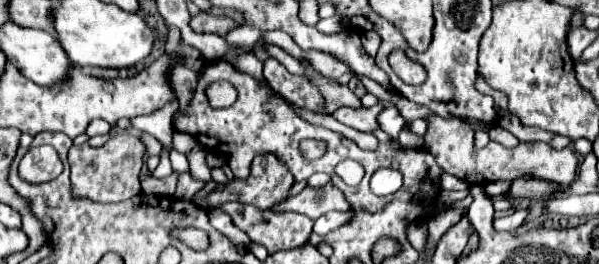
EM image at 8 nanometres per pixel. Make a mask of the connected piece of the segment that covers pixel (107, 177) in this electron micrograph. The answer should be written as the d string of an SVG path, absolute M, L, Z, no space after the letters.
M119 133L119 135L111 137L99 149L95 149L87 143L85 145L73 145L69 151L73 197L91 199L95 203L119 203L119 201L135 197L141 191L139 171L143 167L145 155L147 155L145 145L129 133Z

